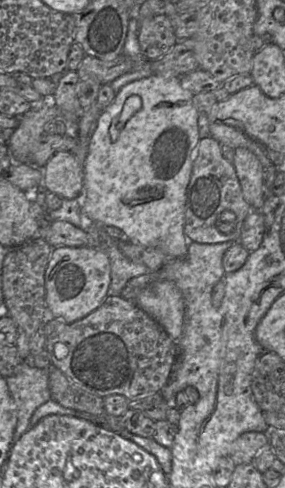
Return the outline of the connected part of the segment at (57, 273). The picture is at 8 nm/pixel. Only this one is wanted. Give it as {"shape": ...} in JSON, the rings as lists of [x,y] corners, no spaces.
{"shape":[[[89,246],[53,248],[45,273],[45,300],[51,315],[66,323],[86,317],[109,295],[111,268],[103,248]]]}

